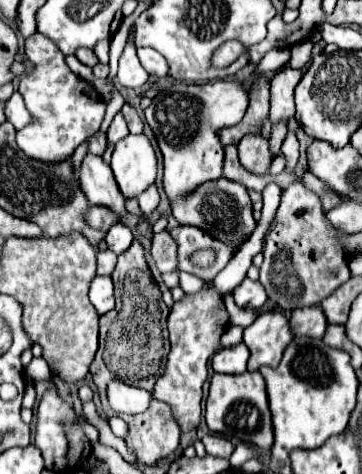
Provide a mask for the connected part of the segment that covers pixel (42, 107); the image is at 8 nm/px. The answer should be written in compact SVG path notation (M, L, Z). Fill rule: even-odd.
M41 33L31 35L25 41L25 55L33 69L21 77L19 93L25 99L25 107L35 117L35 123L17 131L17 145L33 159L59 163L71 157L73 151L101 127L107 105L91 83L77 77L65 65L65 55L61 55L51 39Z

